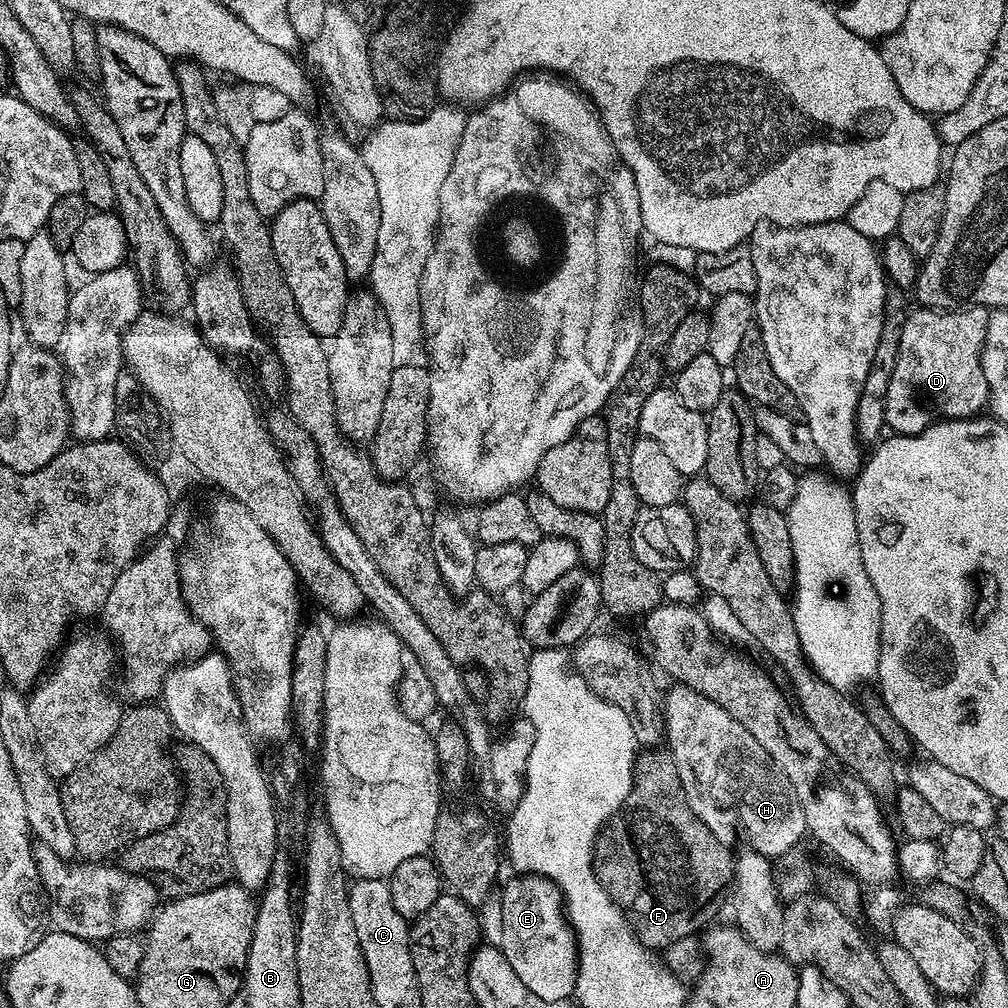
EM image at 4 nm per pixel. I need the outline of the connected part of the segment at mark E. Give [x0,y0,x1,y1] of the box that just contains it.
[500,874,579,1002]

